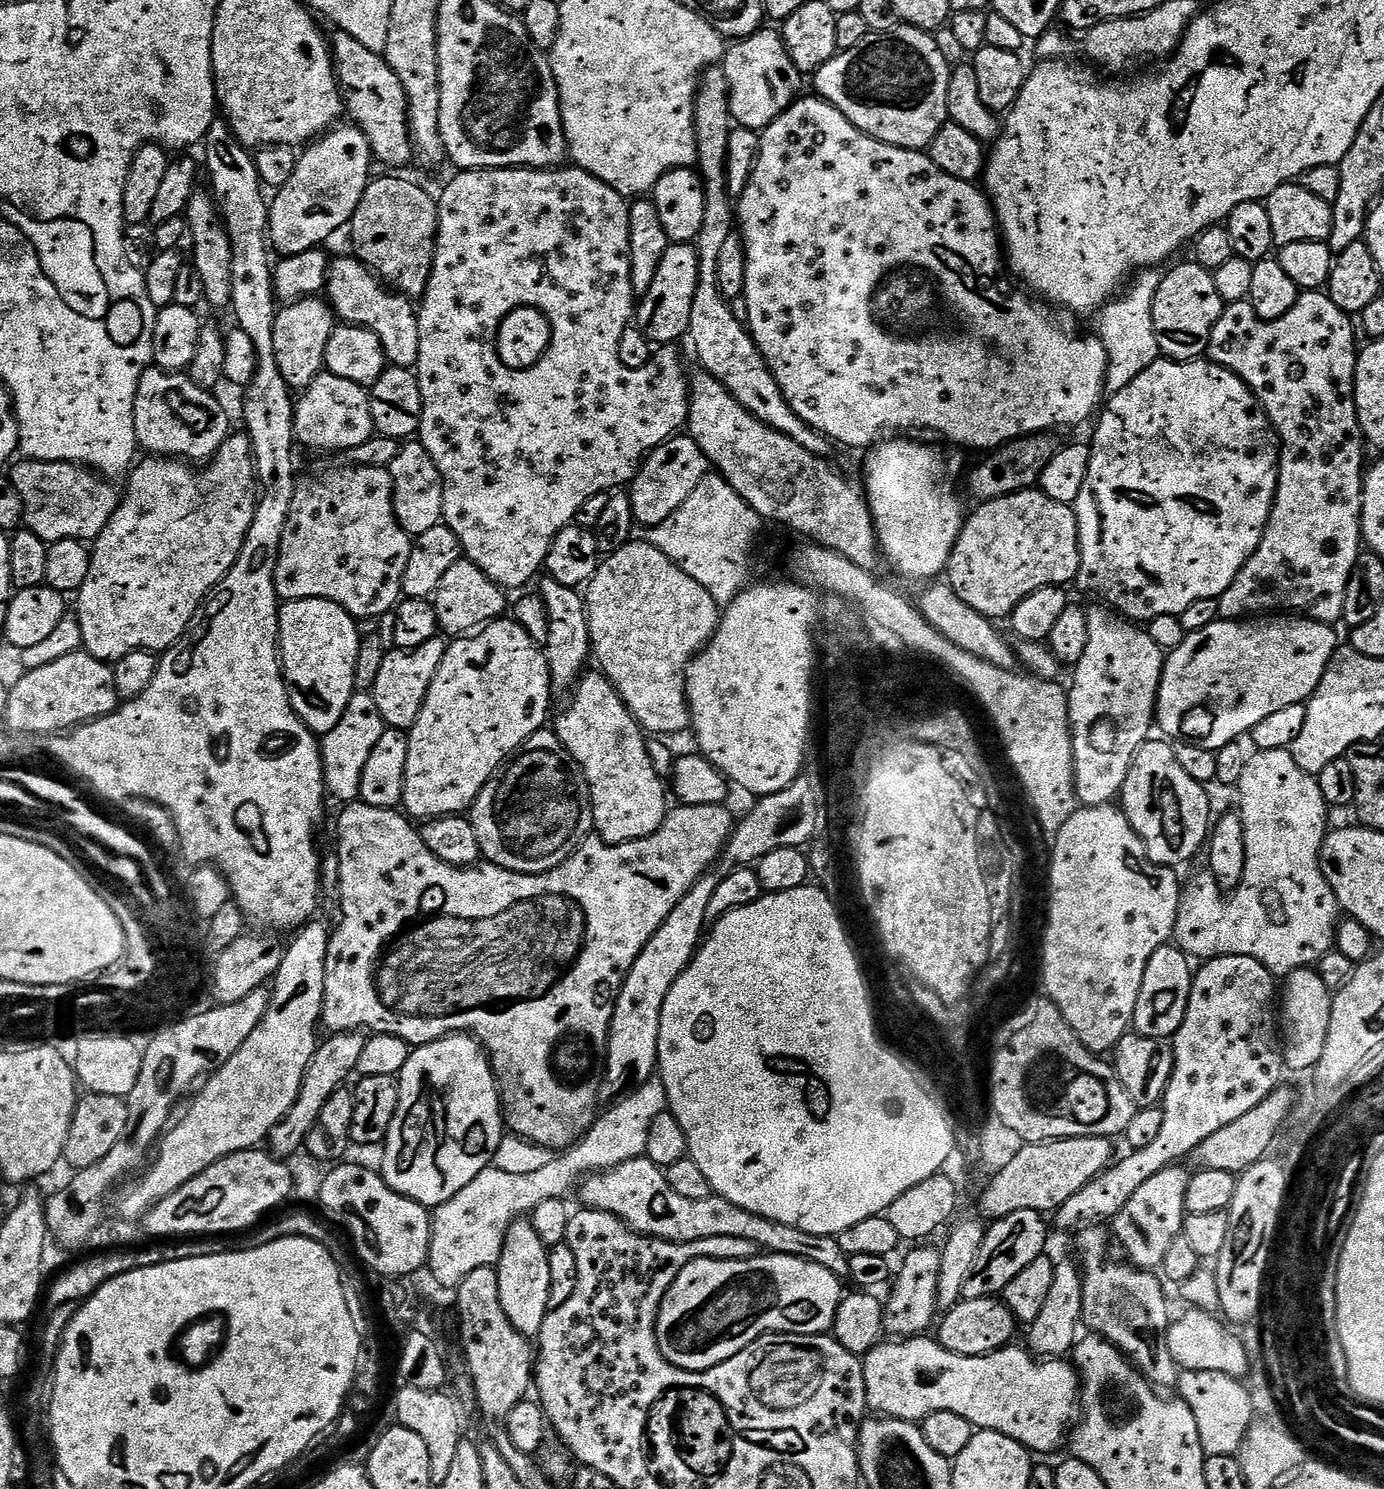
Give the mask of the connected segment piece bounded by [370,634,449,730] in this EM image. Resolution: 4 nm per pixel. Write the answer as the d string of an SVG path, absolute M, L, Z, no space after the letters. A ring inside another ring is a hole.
M437 634L430 638L430 642L422 642L422 646L393 647L388 651L386 662L382 662L382 670L378 670L378 678L370 689L387 727L411 730L415 726L418 714L426 702L430 682L434 682L434 674L438 674L438 666L442 666L442 658L448 646L449 641L443 635Z

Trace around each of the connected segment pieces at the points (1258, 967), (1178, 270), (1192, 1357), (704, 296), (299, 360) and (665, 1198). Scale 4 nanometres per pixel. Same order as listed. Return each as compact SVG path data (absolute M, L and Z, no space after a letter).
M1215 956L1195 969L1190 990L1190 1002L1186 1006L1186 1018L1171 1041L1174 1050L1174 1074L1166 1090L1162 1107L1162 1134L1150 1146L1135 1149L1125 1160L1117 1159L1100 1176L1096 1176L1074 1198L1066 1198L1061 1208L1056 1209L1054 1219L1060 1228L1079 1230L1111 1221L1130 1202L1130 1198L1158 1170L1179 1165L1183 1158L1191 1157L1194 1146L1202 1146L1210 1134L1238 1122L1262 1098L1281 1087L1280 1075L1285 1075L1282 1036L1278 1031L1278 980L1262 962L1245 956Z
M1194 262L1188 264L1173 263L1167 273L1160 277L1158 294L1154 294L1154 306L1152 307L1152 317L1154 318L1154 330L1158 338L1158 346L1161 353L1169 360L1198 360L1208 351L1210 334L1214 330L1214 322L1222 318L1222 310L1225 302L1222 294L1218 294L1218 286L1214 286L1212 273L1206 271L1202 266Z
M1196 1307L1185 1309L1186 1312L1169 1325L1167 1346L1177 1367L1183 1371L1214 1370L1228 1377L1245 1379L1250 1373L1250 1356L1243 1337L1226 1328L1217 1315L1202 1311Z
M713 66L701 74L694 102L696 158L698 171L704 181L706 210L702 217L702 230L694 241L698 254L698 290L694 290L694 306L690 309L687 339L692 340L696 360L700 363L697 365L718 378L718 382L722 382L722 386L726 386L726 390L734 394L737 402L754 418L786 434L786 438L798 442L798 446L810 450L810 454L827 458L833 448L828 437L814 431L789 408L774 374L768 369L768 363L752 341L751 332L744 322L734 318L729 300L718 290L718 254L721 253L726 238L733 236L738 228L736 204L728 187L728 143L733 127L726 74L723 67Z
M324 298L295 300L293 304L281 307L274 322L274 350L278 358L278 370L286 378L288 387L305 390L320 373L325 371L324 355L330 342L330 334L338 326L331 304Z
M647 1158L622 1162L613 1168L597 1171L579 1185L579 1192L584 1208L597 1208L614 1214L643 1236L679 1244L698 1242L702 1238L746 1238L746 1242L754 1242L765 1253L797 1256L818 1266L826 1266L826 1270L841 1278L848 1276L849 1257L842 1246L838 1246L835 1236L806 1234L806 1230L782 1226L782 1222L750 1214L750 1210L742 1210L742 1206L734 1206L734 1202L715 1194L701 1199L681 1196L670 1187L665 1169Z

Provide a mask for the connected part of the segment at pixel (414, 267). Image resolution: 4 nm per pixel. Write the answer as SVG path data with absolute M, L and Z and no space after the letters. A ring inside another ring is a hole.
M400 174L388 175L392 176L380 176L377 180L375 177L369 183L368 189L362 194L362 202L358 202L358 210L354 210L350 221L352 244L356 247L354 255L381 277L387 287L399 292L401 296L420 298L428 289L436 257L436 235L440 225L438 200L422 185L412 180L403 180Z

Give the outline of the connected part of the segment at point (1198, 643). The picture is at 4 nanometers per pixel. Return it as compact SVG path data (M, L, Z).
M1276 614L1271 618L1245 618L1243 620L1219 619L1202 630L1187 633L1182 646L1178 646L1173 652L1167 653L1164 662L1164 673L1160 679L1160 689L1158 690L1158 698L1156 699L1155 723L1158 725L1159 731L1161 728L1165 732L1161 733L1173 741L1183 742L1185 744L1197 744L1214 753L1219 752L1222 746L1226 746L1230 742L1247 737L1251 733L1252 728L1258 726L1258 722L1262 722L1262 718L1267 718L1269 714L1275 714L1277 710L1283 710L1286 706L1303 704L1312 697L1314 690L1318 686L1318 682L1322 682L1322 674L1326 670L1329 660L1338 651L1336 630L1333 625L1323 624L1317 620L1297 618L1292 614Z

